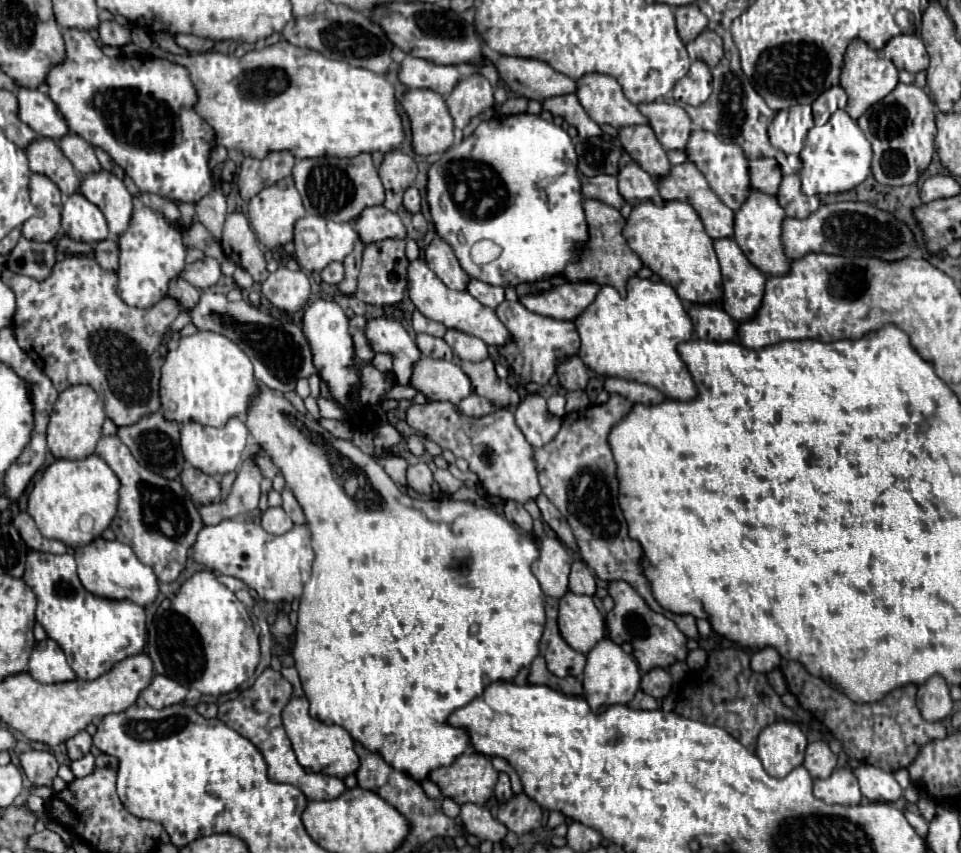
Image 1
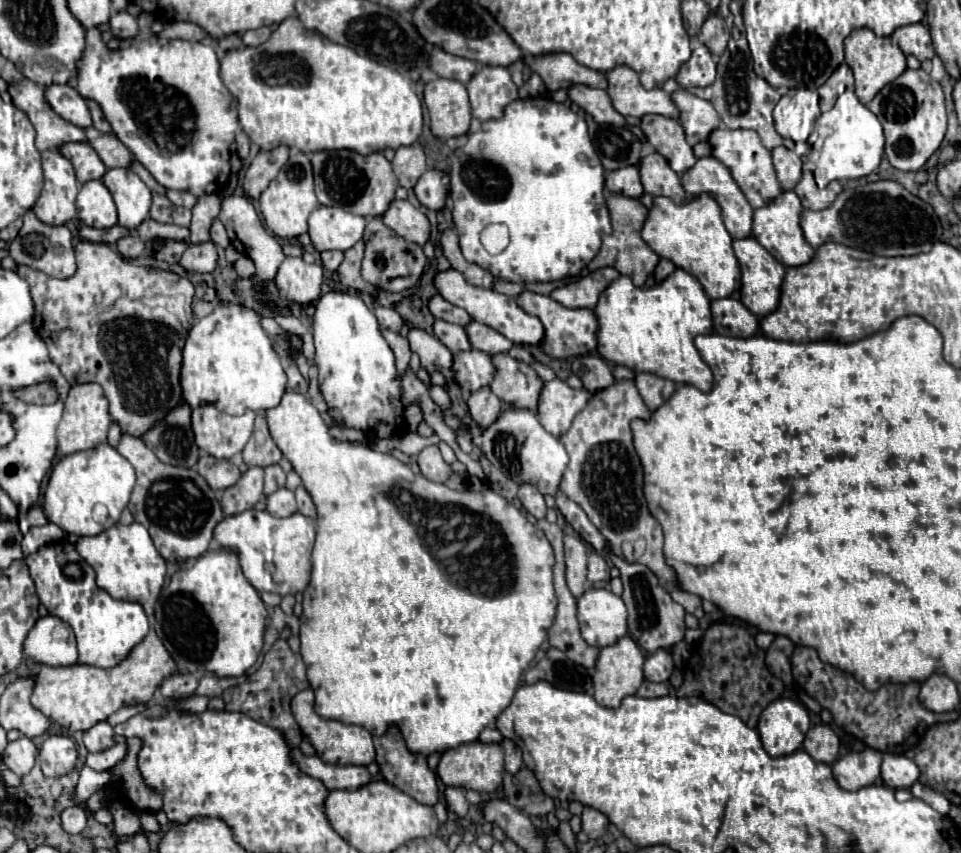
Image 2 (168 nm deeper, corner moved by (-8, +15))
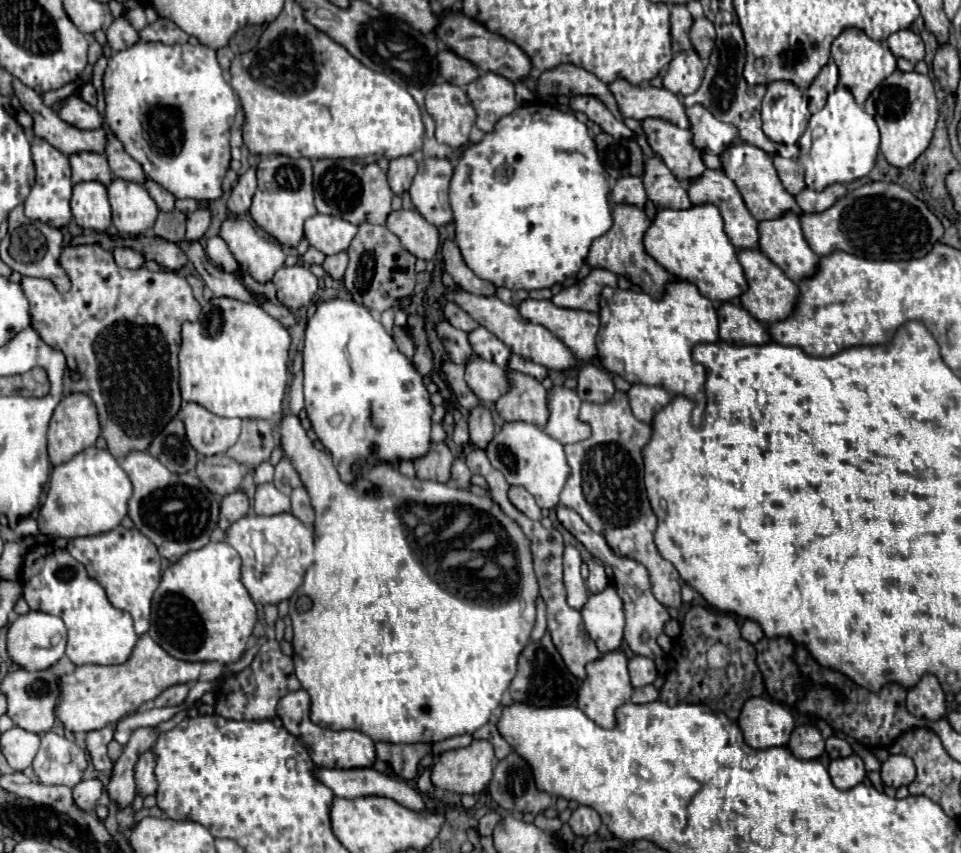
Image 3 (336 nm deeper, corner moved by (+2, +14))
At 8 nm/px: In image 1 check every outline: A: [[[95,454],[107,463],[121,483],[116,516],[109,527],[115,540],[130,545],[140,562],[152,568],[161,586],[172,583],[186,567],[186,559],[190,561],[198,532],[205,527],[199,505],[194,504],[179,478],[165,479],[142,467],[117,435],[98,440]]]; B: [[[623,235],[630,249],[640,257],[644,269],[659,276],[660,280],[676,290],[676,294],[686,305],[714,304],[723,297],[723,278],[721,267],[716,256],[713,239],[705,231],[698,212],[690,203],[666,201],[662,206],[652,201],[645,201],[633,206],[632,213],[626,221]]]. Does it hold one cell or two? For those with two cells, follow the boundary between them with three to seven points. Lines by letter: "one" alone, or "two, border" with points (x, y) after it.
A: one
B: one

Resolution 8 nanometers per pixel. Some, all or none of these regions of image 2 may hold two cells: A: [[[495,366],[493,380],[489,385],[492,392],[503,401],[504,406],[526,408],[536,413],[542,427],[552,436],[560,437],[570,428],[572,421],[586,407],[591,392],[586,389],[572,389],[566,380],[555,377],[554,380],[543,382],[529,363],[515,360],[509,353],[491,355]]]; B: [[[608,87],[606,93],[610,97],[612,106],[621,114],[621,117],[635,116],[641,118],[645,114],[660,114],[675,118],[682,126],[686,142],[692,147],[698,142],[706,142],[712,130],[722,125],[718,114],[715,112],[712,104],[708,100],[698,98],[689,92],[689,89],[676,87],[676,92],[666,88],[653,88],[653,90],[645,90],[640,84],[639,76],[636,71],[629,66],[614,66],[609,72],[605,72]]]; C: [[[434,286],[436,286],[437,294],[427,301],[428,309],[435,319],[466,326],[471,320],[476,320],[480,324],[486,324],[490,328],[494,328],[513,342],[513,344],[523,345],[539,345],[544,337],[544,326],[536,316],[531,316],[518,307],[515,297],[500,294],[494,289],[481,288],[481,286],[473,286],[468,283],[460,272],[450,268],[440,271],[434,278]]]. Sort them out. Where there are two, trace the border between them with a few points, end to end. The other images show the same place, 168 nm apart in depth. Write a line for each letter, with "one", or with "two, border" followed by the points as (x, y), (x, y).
A: two, border (543, 382), (538, 392), (535, 411)
B: two, border (670, 90), (671, 102), (678, 110), (677, 118)
C: two, border (437, 294), (461, 307), (471, 319)

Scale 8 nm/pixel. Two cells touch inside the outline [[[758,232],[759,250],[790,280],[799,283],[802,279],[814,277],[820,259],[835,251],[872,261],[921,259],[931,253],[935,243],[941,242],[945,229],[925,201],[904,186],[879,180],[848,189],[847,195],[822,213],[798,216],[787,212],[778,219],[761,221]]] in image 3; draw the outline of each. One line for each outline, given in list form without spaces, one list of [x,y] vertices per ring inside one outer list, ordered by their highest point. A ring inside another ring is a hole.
[[[882,180],[866,183],[855,189],[848,189],[847,195],[838,199],[830,209],[826,209],[822,213],[805,213],[801,215],[800,221],[808,246],[820,258],[827,257],[835,251],[844,251],[872,261],[921,259],[931,253],[934,244],[941,242],[945,233],[939,217],[932,213],[925,201],[921,201],[908,189],[904,189],[904,186]]]
[[[787,212],[778,219],[761,221],[758,224],[759,250],[778,265],[785,275],[794,283],[799,283],[802,279],[814,277],[820,264],[820,256],[816,255],[808,246],[801,229],[801,216],[796,213]]]

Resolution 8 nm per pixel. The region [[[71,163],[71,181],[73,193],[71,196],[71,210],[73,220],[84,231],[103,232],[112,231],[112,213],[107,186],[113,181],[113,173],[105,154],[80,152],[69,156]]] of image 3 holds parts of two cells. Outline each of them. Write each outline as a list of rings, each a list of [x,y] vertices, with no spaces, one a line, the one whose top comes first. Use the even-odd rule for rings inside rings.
[[[85,151],[75,153],[69,158],[72,184],[99,181],[105,186],[110,186],[114,176],[105,154]]]
[[[99,181],[73,184],[71,196],[73,220],[84,231],[112,231],[112,213],[107,186]]]

